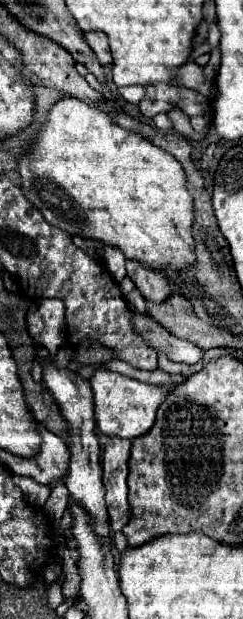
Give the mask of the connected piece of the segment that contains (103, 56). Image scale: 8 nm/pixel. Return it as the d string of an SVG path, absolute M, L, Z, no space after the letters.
M83 32L83 36L85 36L85 42L91 46L91 50L95 52L97 60L103 66L109 66L113 60L111 60L111 50L109 50L107 36L103 32Z

